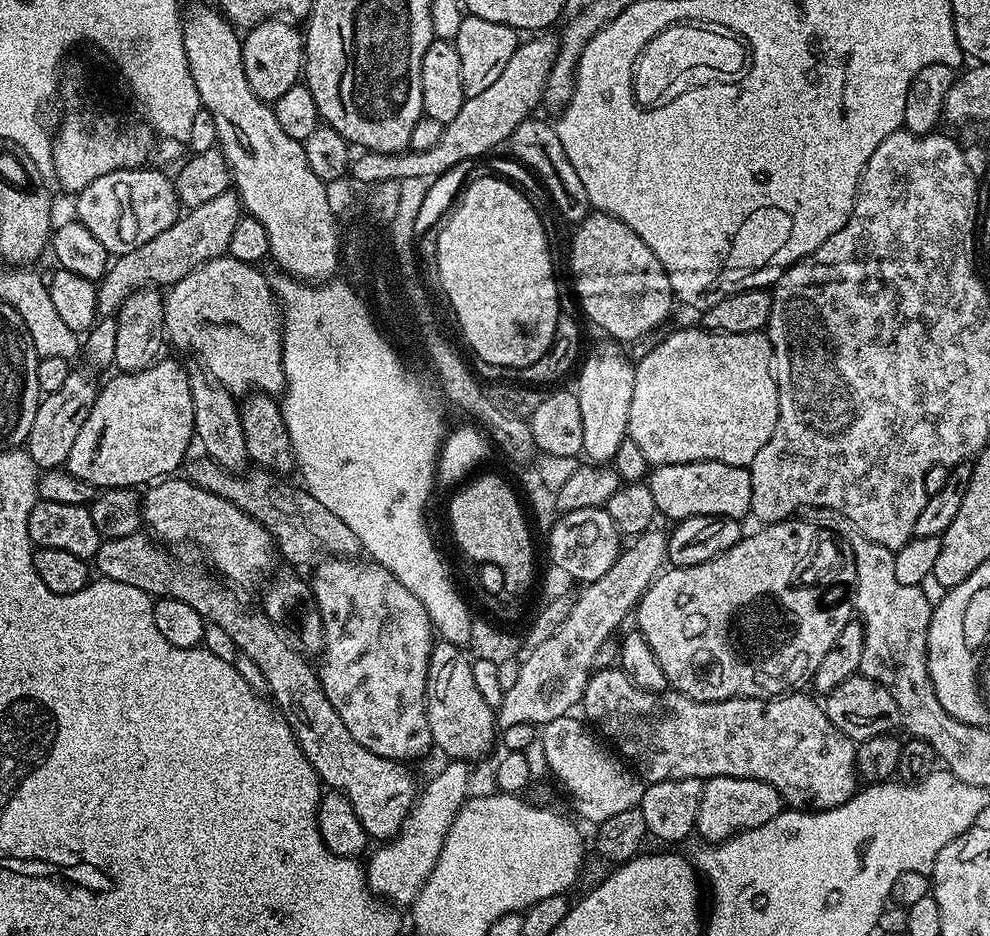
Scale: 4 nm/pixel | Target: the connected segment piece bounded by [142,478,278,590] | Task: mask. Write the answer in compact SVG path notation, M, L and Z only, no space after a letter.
M161 479L145 491L148 493L143 493L142 520L147 527L148 524L152 527L151 535L165 545L197 544L202 551L208 552L213 566L217 568L215 571L237 589L263 585L273 575L272 563L278 560L272 535L253 516L226 498L202 490L191 479L176 479Z

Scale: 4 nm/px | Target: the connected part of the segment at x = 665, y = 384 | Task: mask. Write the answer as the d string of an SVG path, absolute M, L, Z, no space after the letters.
M703 326L697 328L680 328L672 332L661 344L656 344L644 357L635 361L634 367L634 398L630 398L630 418L628 419L627 439L638 442L638 450L648 459L649 465L685 464L699 460L713 460L730 466L743 468L754 462L754 454L770 442L770 434L774 434L774 426L778 422L778 390L776 379L772 373L772 343L768 341L763 331L726 334L725 332L710 332Z

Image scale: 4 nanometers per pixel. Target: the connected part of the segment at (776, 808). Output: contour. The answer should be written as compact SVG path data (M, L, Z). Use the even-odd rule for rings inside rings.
M711 776L703 781L704 789L696 815L695 831L700 832L704 842L723 842L751 828L770 822L782 810L780 791L765 780L734 778L733 776Z

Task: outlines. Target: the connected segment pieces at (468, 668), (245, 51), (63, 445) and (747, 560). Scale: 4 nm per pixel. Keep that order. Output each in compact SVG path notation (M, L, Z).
M437 643L428 663L428 725L432 743L452 760L473 762L492 748L492 735L497 735L498 720L486 706L474 682L472 660L464 657L465 649L455 644Z
M287 19L264 20L247 29L242 40L242 66L246 70L246 82L250 82L250 90L254 90L259 100L275 102L298 83L302 76L303 51L301 29Z
M74 370L59 390L49 392L41 399L26 441L26 450L37 469L51 470L64 468L67 465L70 446L74 446L74 438L78 438L78 430L82 430L82 422L86 422L94 406L97 391L98 380L96 384L95 378L90 373Z
M801 518L779 520L777 524L765 524L757 527L757 532L745 535L736 541L730 550L712 560L702 562L698 566L689 568L669 567L661 571L656 580L644 591L640 603L634 609L635 627L644 635L644 640L650 646L654 658L658 658L658 666L666 674L669 685L675 691L689 696L691 700L714 702L715 700L733 700L735 696L751 696L753 698L775 698L789 692L795 692L801 686L811 681L818 670L822 658L830 654L830 646L834 646L834 638L842 634L842 626L854 616L854 589L856 587L856 563L852 561L851 551L838 539L832 529L811 524Z

